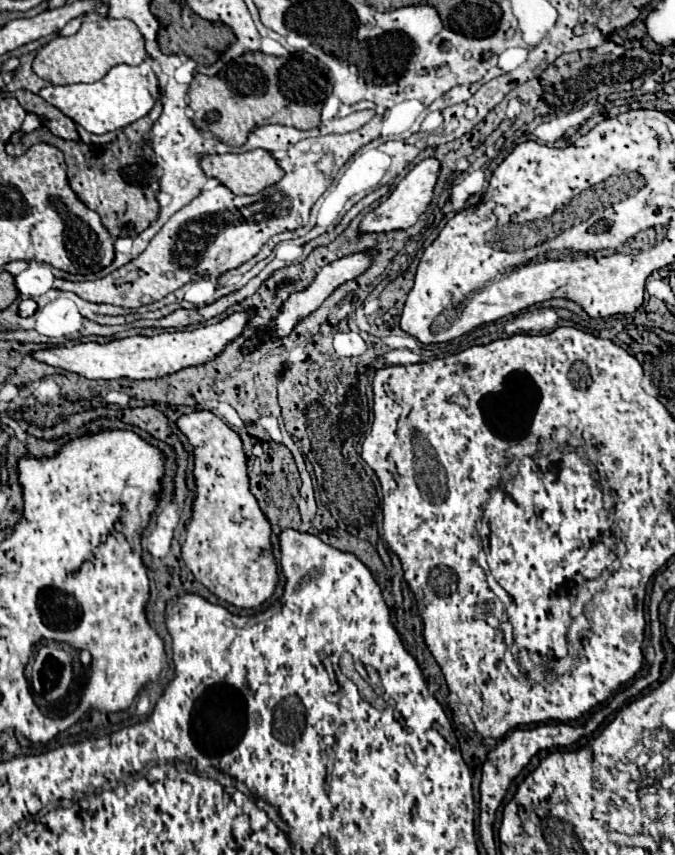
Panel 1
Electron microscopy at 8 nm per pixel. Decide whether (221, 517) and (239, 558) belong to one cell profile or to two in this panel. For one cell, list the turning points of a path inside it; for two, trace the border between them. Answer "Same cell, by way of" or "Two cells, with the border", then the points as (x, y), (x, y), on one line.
Same cell, by way of (236, 537)

